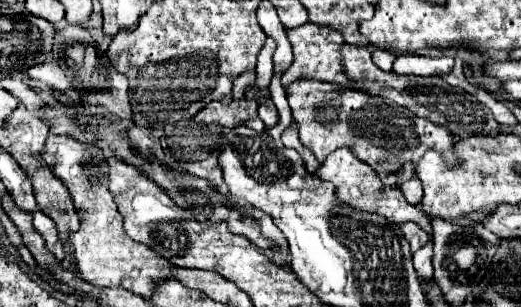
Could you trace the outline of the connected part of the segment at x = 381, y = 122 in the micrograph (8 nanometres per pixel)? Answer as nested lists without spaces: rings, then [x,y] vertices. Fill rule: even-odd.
[[[311,78],[291,82],[285,92],[293,110],[293,120],[299,126],[299,140],[319,162],[339,146],[349,146],[357,158],[367,162],[381,176],[385,186],[401,186],[415,176],[415,164],[429,148],[443,152],[449,164],[457,160],[451,152],[453,136],[447,128],[417,118],[409,108],[389,104],[385,98]]]

